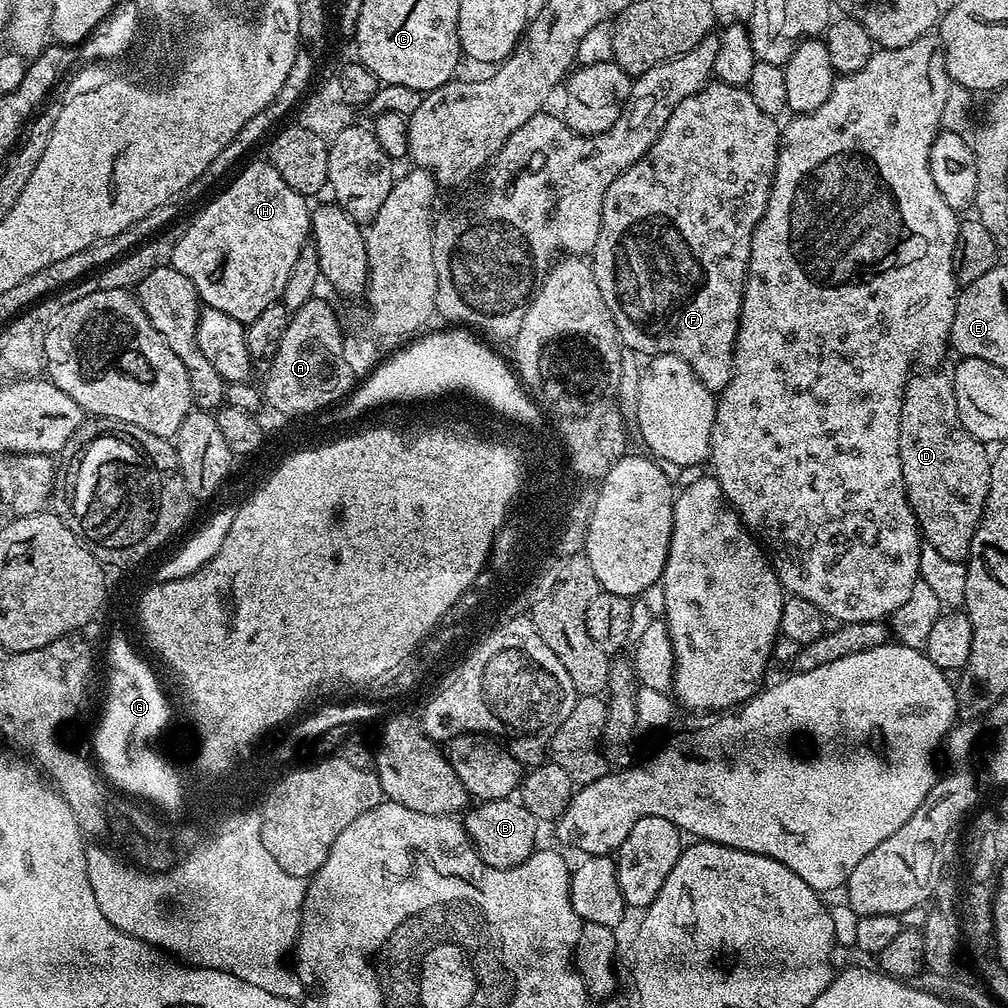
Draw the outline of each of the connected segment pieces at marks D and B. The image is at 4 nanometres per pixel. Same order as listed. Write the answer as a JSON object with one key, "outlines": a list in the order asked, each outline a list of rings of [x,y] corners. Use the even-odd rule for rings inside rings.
{"outlines":[[[[924,370],[921,371],[924,372],[921,376],[909,375],[900,415],[898,450],[902,462],[904,491],[912,513],[916,515],[916,524],[920,527],[921,537],[942,557],[963,561],[968,555],[976,527],[980,525],[984,513],[992,461],[990,452],[987,452],[989,449],[975,440],[962,426],[951,375],[947,371],[945,373],[936,371],[940,370]]],[[[505,798],[486,800],[475,806],[469,807],[463,813],[462,823],[465,832],[472,839],[476,853],[482,858],[482,862],[486,862],[486,866],[513,868],[526,862],[526,858],[530,858],[533,852],[537,851],[536,827],[538,827],[538,821],[522,802]]]]}

